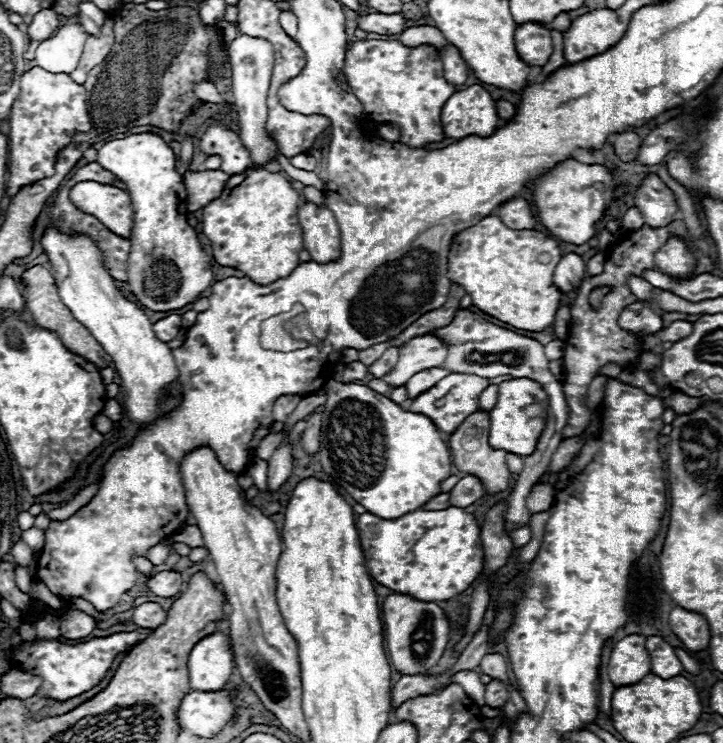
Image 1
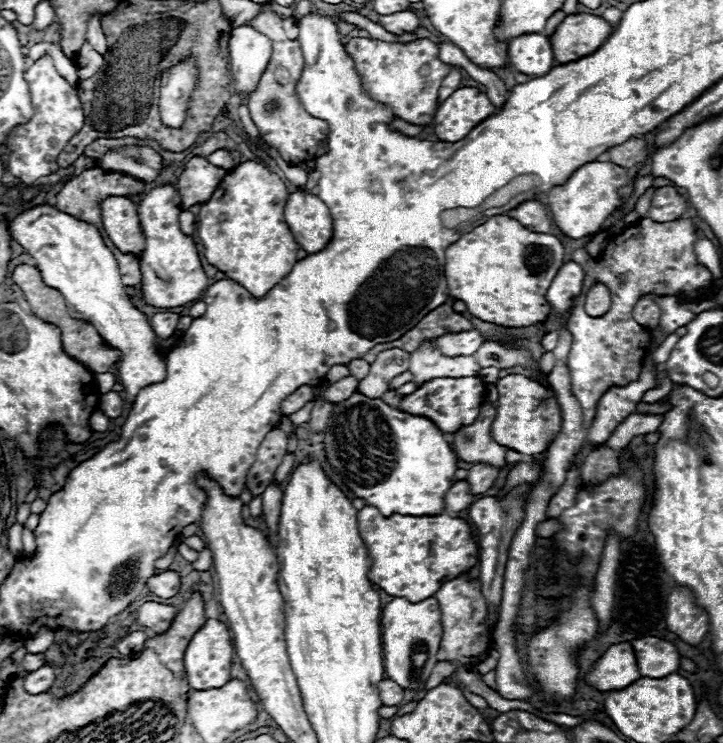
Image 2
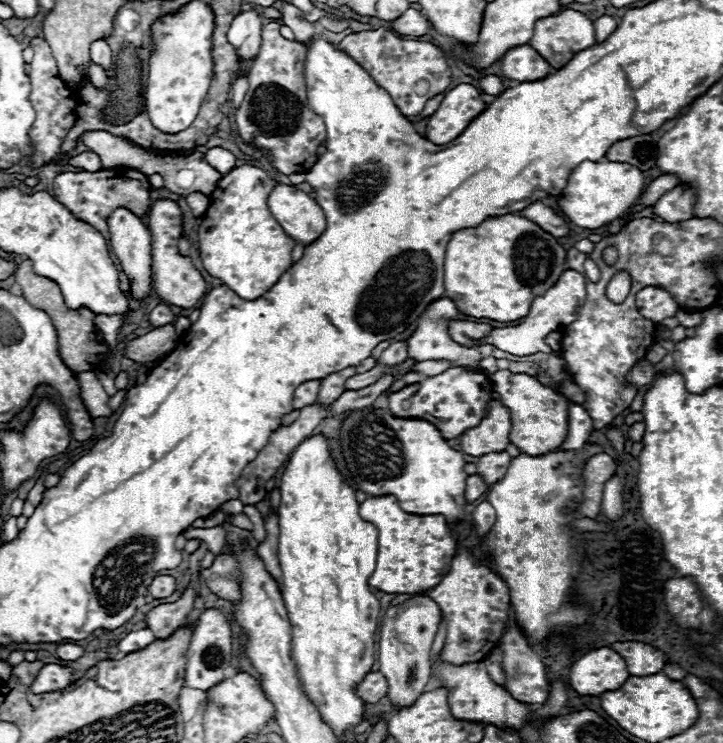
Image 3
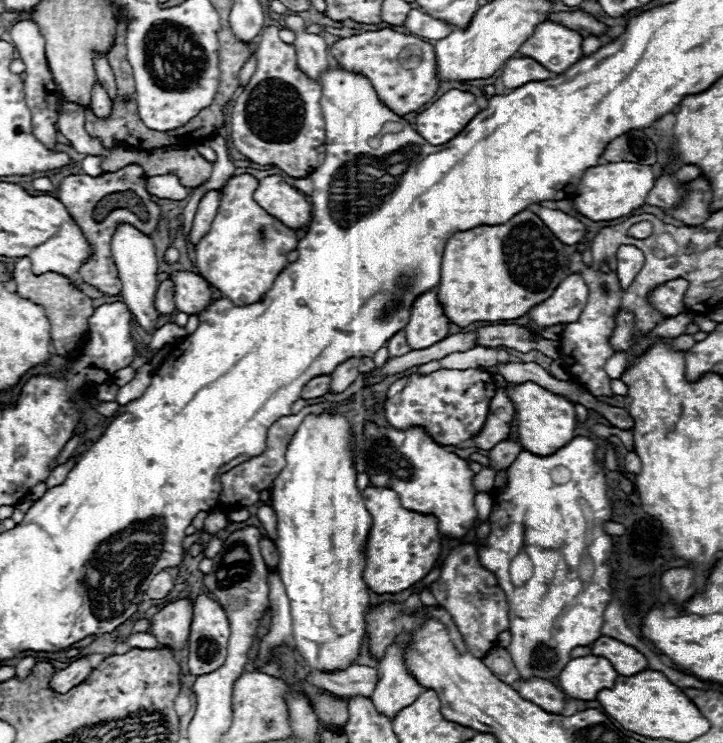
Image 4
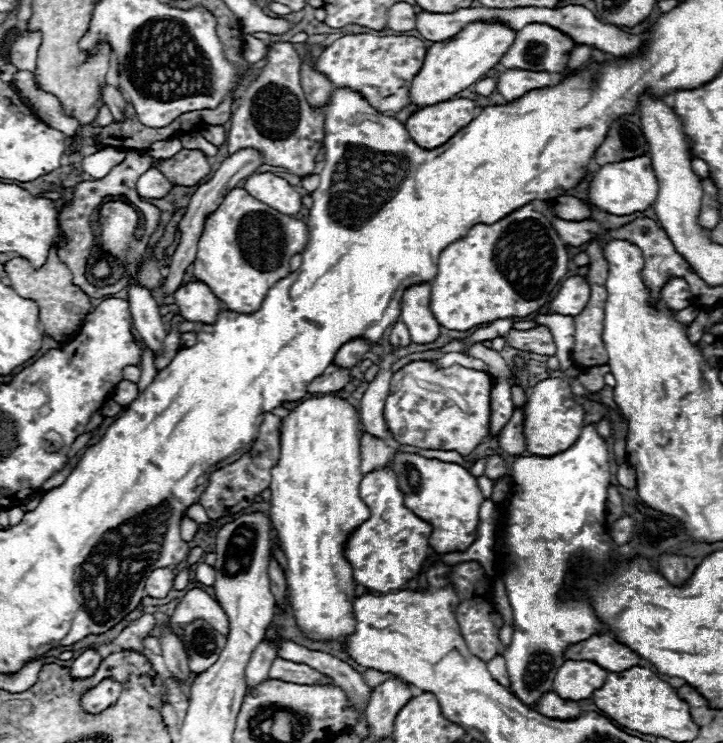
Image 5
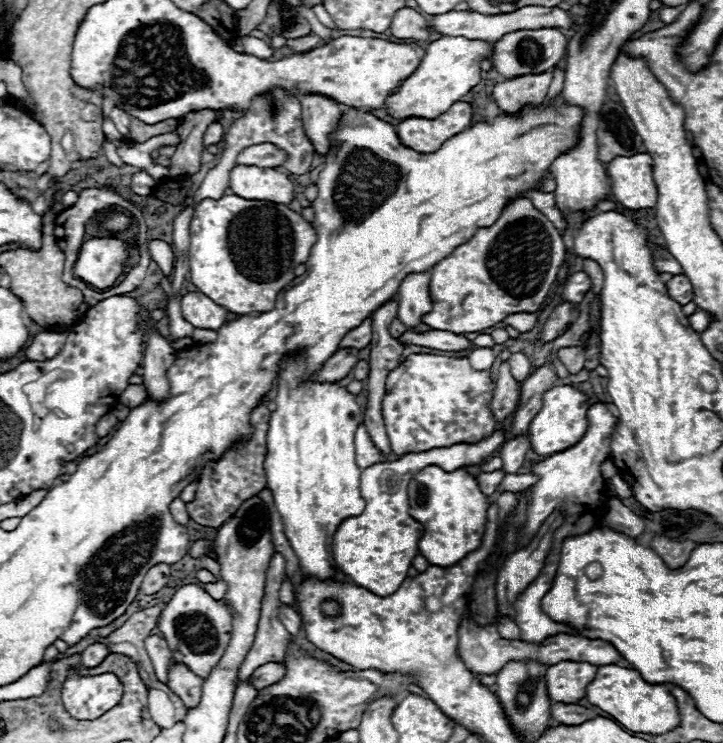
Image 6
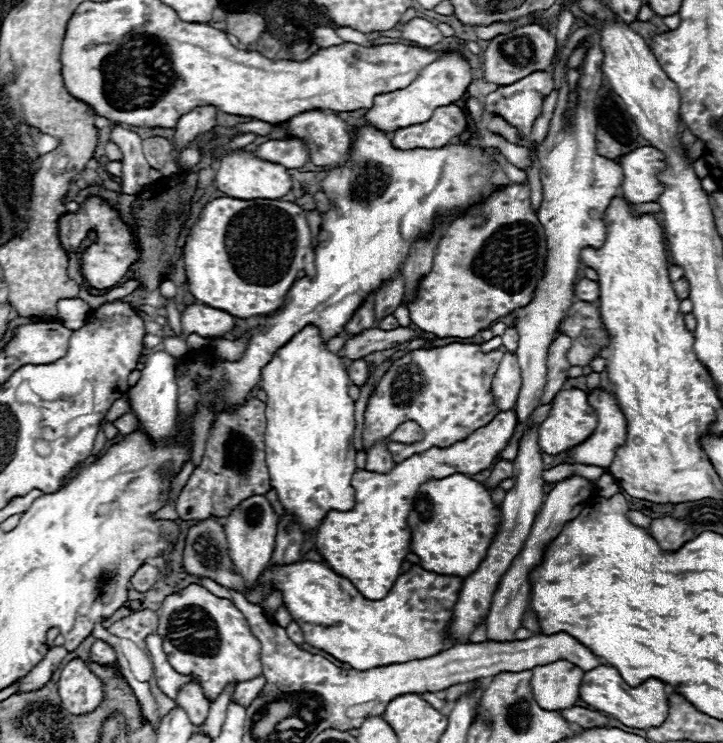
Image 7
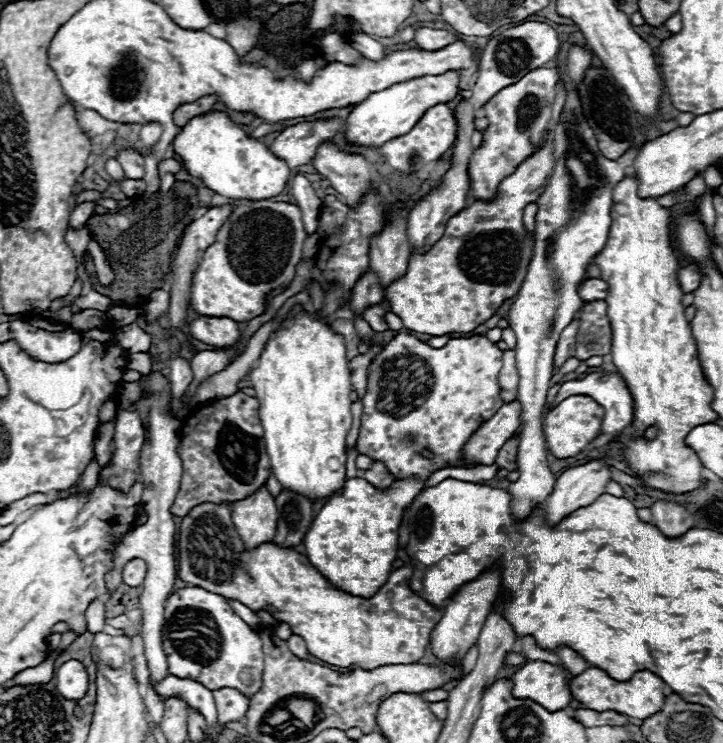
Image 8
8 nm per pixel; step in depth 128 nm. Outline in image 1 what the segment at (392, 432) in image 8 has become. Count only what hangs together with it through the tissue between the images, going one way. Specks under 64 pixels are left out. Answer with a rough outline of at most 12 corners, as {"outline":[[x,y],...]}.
{"outline":[[450,374],[412,400],[410,410],[452,434],[488,378]]}

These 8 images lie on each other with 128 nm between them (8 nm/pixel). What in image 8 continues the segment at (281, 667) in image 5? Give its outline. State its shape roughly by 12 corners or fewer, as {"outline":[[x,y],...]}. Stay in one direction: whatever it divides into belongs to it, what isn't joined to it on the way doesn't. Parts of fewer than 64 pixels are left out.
{"outline":[[236,688],[214,690],[218,720],[242,720],[250,698]]}

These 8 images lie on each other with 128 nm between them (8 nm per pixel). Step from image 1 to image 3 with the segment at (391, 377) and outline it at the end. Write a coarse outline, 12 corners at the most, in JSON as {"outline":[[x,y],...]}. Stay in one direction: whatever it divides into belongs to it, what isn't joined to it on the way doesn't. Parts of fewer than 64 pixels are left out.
{"outline":[[564,270],[522,324],[478,342],[514,356],[552,354],[550,332],[576,320],[584,276]]}

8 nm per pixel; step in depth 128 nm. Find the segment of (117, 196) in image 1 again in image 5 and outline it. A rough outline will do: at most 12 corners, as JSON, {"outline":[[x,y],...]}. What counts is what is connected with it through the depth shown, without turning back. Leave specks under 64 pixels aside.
{"outline":[[130,284],[134,328],[146,348],[162,352],[166,328],[152,292]]}

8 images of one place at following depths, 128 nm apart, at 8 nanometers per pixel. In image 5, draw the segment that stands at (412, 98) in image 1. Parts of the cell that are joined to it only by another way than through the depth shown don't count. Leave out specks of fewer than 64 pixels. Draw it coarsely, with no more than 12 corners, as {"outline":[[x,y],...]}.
{"outline":[[348,34],[316,70],[400,112],[426,58],[414,36]]}

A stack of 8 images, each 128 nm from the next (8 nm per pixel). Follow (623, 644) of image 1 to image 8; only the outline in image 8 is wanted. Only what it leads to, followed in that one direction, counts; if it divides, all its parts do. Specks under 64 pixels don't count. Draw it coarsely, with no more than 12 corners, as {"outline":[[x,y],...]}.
{"outline":[[530,660],[510,678],[512,694],[550,712],[572,700],[564,664]]}

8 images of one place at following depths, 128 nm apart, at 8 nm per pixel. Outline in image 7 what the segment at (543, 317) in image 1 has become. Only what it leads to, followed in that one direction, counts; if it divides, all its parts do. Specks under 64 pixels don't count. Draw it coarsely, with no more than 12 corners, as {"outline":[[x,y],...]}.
{"outline":[[530,186],[452,220],[408,304],[472,338],[530,304],[546,232]]}

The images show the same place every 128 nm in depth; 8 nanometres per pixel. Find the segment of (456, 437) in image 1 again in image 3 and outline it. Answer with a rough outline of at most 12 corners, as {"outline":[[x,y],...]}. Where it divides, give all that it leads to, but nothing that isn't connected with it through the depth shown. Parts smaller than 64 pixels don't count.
{"outline":[[498,400],[482,422],[460,436],[470,456],[508,446],[510,412]]}

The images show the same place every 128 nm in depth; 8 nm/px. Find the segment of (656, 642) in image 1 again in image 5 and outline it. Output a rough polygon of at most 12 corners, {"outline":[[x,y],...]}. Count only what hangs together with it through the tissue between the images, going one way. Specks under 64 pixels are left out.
{"outline":[[608,634],[566,650],[568,660],[596,660],[608,672],[640,664],[640,656]]}

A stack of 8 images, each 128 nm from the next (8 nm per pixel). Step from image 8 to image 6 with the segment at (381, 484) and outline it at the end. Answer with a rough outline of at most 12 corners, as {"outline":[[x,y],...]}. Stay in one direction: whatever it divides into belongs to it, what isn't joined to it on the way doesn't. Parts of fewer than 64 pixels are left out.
{"outline":[[390,300],[372,316],[370,374],[364,424],[376,448],[390,454],[382,420],[386,378],[404,346],[388,326],[398,314]]}

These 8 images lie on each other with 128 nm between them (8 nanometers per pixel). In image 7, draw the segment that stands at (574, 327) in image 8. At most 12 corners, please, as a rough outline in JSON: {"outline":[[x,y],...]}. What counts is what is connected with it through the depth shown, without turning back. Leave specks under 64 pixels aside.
{"outline":[[558,336],[546,356],[540,404],[550,404],[568,378],[568,336]]}

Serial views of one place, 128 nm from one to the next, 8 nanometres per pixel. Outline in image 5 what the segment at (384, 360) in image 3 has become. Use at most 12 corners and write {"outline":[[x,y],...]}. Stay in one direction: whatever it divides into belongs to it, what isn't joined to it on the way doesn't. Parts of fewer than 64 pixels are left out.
{"outline":[[396,322],[388,336],[394,350],[410,344],[408,328]]}

